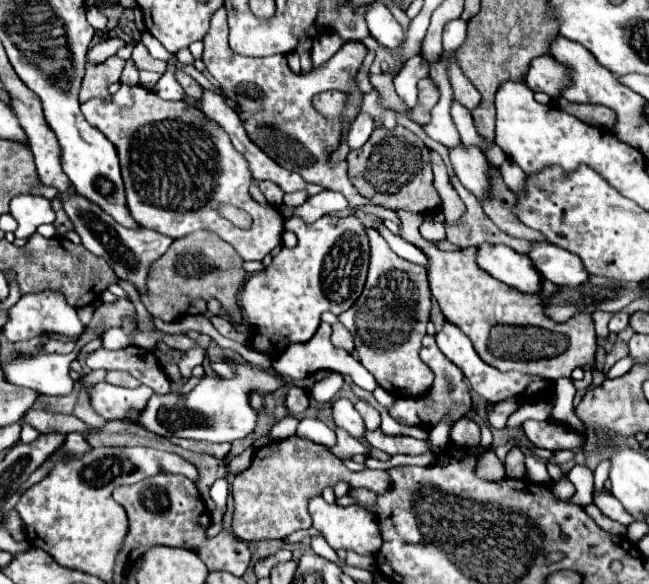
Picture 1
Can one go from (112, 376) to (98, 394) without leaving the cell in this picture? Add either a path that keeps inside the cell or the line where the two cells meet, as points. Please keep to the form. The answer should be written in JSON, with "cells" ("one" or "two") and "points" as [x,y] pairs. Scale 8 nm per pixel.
{"cells":"two","points":[[105,382],[110,383],[111,385],[126,387],[129,389],[136,389],[137,387],[140,387],[142,384]]}

